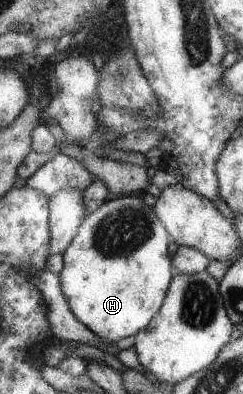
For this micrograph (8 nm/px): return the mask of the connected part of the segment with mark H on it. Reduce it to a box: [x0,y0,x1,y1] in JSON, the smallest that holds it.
[59,195,176,345]

